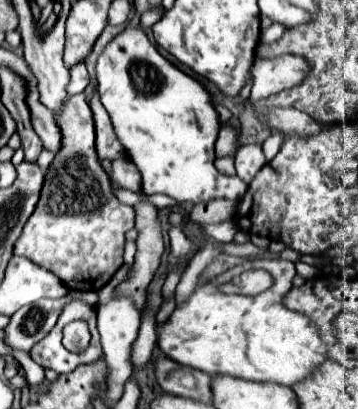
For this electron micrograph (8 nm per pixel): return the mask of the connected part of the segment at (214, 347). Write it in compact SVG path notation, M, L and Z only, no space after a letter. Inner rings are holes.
M248 259L242 265L236 265L222 275L218 275L218 287L196 287L190 297L182 303L176 305L174 313L168 317L166 323L158 325L156 329L156 345L158 349L170 357L172 361L204 371L208 375L232 375L240 379L250 379L250 381L272 381L280 385L292 387L300 379L308 377L324 359L326 359L326 349L322 345L322 339L316 331L316 327L306 319L302 313L294 313L282 305L282 297L286 291L292 288L292 279L296 275L294 263L286 259ZM244 269L266 269L274 277L274 287L268 289L266 293L246 297L246 295L226 295L218 287L222 283L228 283L234 275L240 275Z

